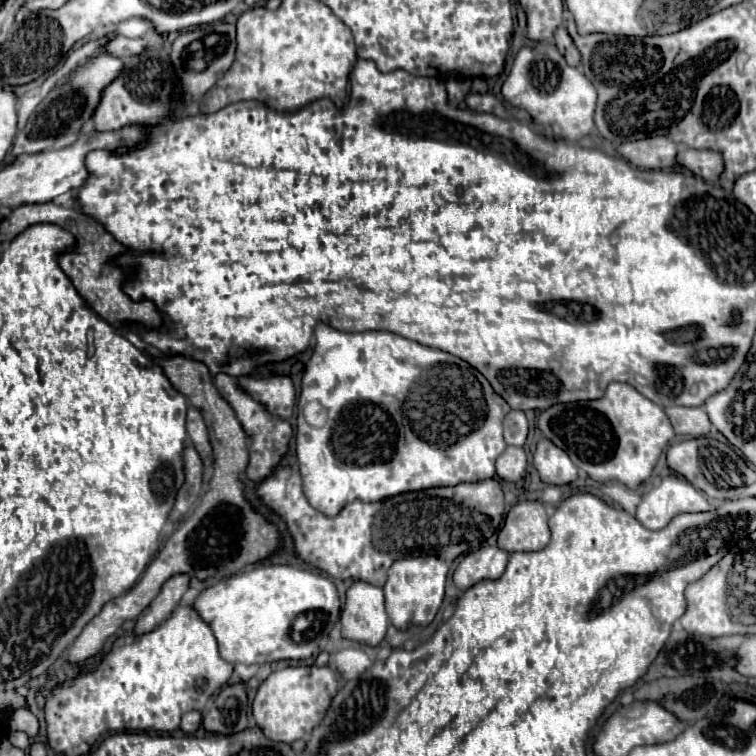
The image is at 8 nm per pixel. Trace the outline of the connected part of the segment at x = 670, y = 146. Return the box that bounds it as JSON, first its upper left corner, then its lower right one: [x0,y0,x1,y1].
[617,135,677,169]

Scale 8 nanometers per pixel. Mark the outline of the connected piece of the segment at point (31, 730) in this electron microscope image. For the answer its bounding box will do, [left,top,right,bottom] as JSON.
[9,709,39,739]

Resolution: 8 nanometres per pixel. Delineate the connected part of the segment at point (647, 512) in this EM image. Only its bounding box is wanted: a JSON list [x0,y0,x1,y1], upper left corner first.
[637,475,709,529]

